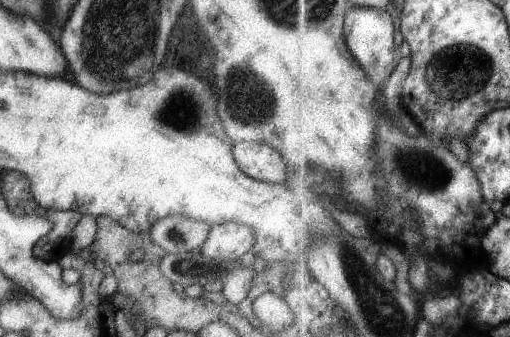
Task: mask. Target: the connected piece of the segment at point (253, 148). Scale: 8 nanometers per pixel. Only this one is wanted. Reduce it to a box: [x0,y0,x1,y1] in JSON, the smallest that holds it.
[232,141,287,183]

